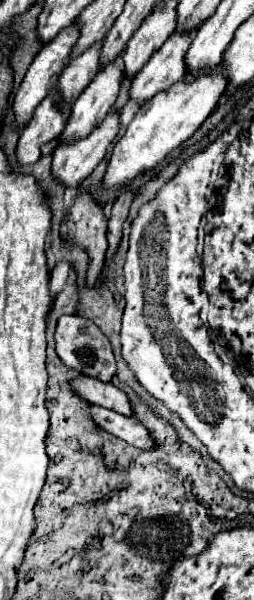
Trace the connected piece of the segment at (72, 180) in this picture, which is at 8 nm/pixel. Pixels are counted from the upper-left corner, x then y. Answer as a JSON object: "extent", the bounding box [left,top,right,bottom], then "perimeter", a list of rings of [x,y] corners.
{"extent":[51,113,119,189],"perimeter":[[[109,113],[103,123],[85,139],[63,143],[53,151],[51,173],[63,187],[77,189],[105,157],[109,143],[119,131],[119,115]]]}

